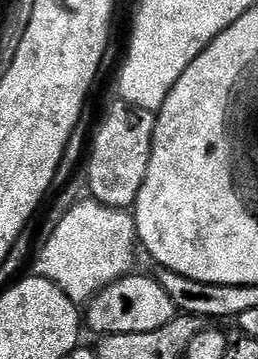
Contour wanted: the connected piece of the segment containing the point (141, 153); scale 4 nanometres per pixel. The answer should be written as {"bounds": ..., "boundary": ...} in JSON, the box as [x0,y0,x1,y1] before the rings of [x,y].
{"bounds":[85,98,156,209],"boundary":[[[118,98],[112,100],[107,118],[95,136],[89,165],[85,168],[89,182],[87,188],[92,199],[103,205],[128,209],[134,205],[148,174],[156,113]]]}

